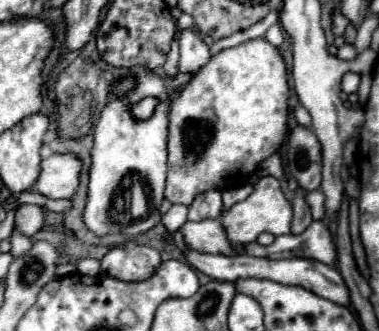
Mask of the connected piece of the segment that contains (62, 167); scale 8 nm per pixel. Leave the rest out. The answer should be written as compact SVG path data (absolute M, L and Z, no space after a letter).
M51 155L41 161L35 191L49 199L69 199L79 185L81 161L75 155Z

